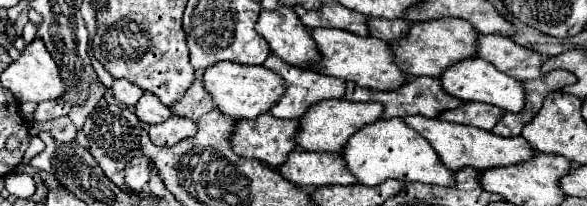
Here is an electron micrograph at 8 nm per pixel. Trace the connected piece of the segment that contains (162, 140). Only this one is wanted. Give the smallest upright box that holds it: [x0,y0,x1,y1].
[149,116,197,146]

